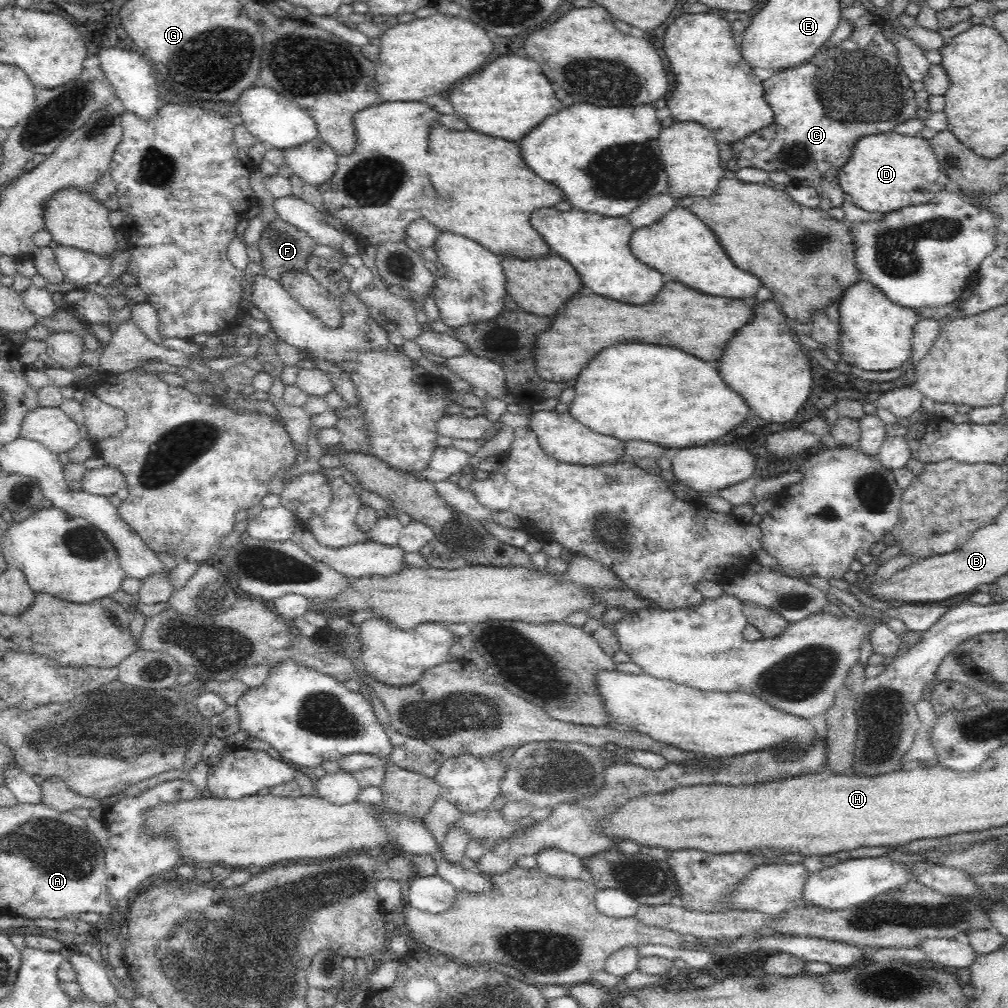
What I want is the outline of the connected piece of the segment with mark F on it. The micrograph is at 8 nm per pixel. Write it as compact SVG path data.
M276 216L276 219L264 224L264 228L258 239L258 244L255 246L260 252L262 261L260 266L262 272L270 278L279 282L280 277L286 272L304 272L308 258L312 256L317 243L306 232L292 226L288 222L281 220Z

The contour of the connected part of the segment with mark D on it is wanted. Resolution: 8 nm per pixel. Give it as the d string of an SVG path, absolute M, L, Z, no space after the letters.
M894 130L860 138L850 158L838 171L838 179L842 191L852 203L864 211L882 215L909 205L926 204L938 192L952 186L928 139Z

